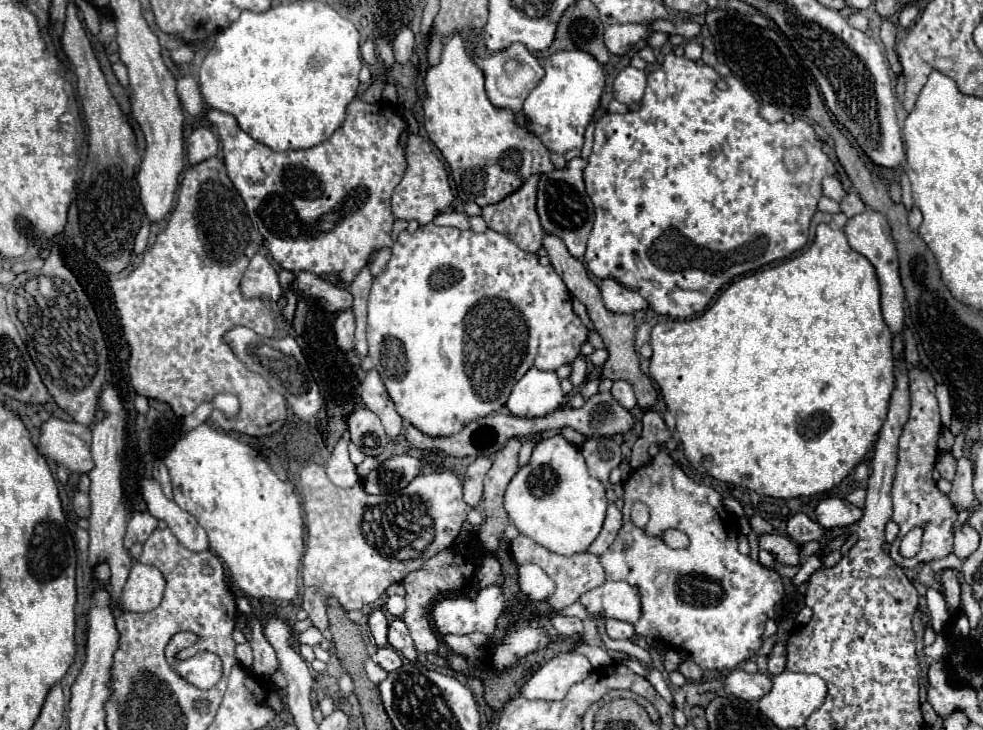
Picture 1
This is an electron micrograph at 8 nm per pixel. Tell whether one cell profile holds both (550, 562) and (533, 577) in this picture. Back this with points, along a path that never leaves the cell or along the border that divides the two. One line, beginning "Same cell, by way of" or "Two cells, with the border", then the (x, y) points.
Two cells, with the border (519, 566), (527, 564), (538, 565), (551, 580), (554, 580), (555, 591), (546, 599), (546, 603)

